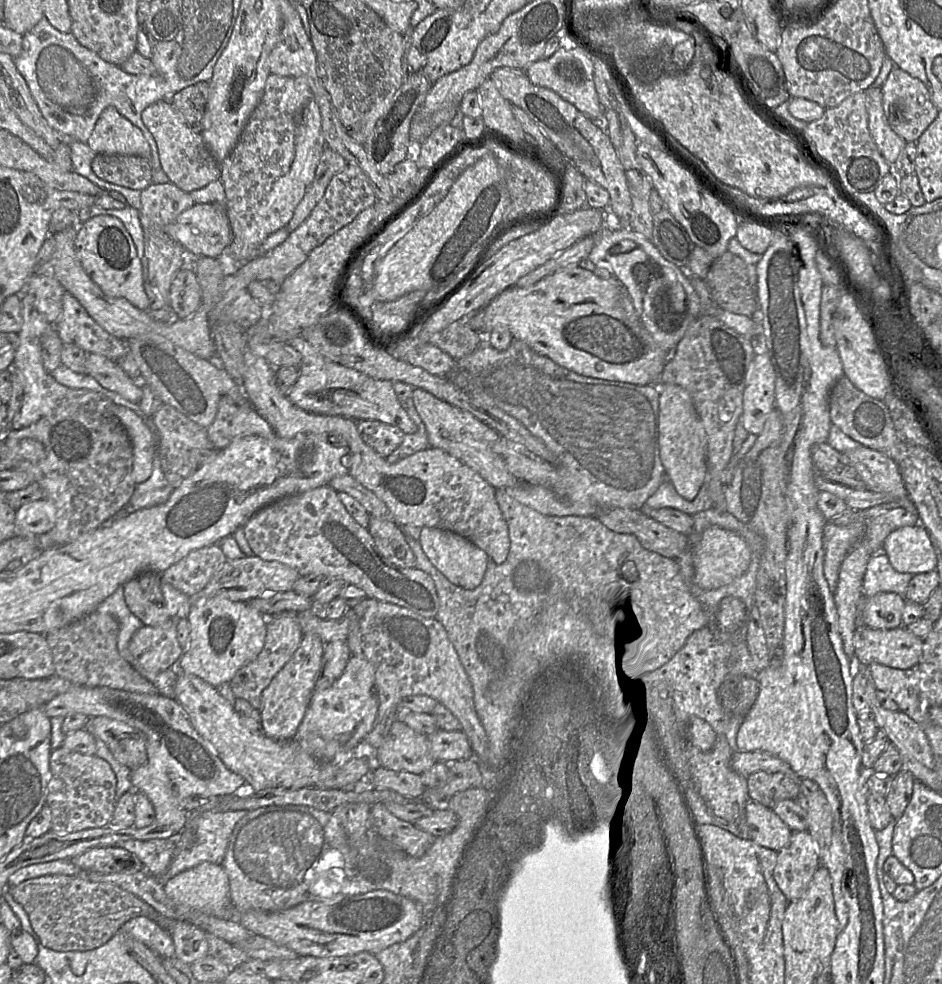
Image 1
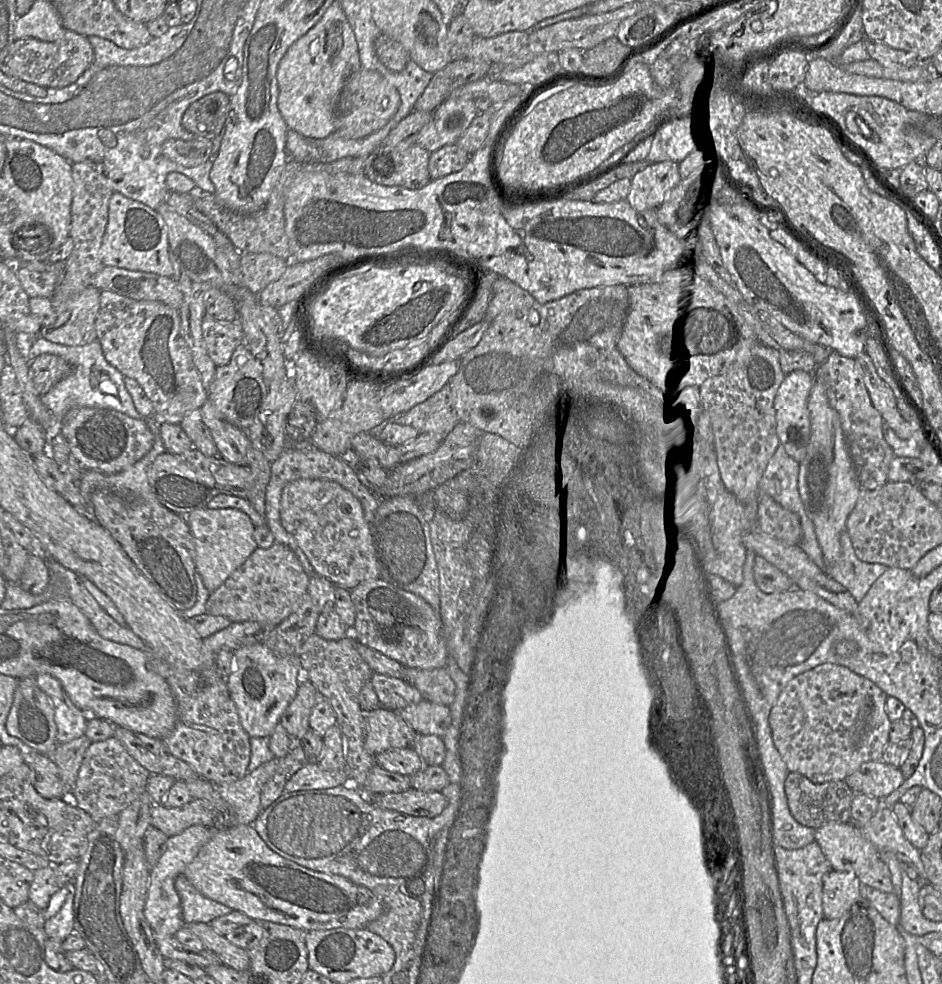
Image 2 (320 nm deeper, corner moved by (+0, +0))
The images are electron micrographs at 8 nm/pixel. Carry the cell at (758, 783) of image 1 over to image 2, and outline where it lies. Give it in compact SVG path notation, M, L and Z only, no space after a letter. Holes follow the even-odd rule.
M789 773L785 779L785 794L792 816L800 824L818 828L829 822L851 822L851 803L855 796L844 780L814 783L800 773Z

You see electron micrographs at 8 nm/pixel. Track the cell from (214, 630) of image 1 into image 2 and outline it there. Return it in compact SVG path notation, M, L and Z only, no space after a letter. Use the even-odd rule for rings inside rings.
M257 643L234 651L234 667L225 679L245 732L250 738L269 738L297 694L301 670L295 658L279 656Z

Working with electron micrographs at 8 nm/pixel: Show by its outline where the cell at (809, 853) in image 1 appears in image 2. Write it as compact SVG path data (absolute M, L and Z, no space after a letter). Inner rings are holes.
M832 870L823 878L822 905L825 918L840 918L862 897L862 883L850 871Z

